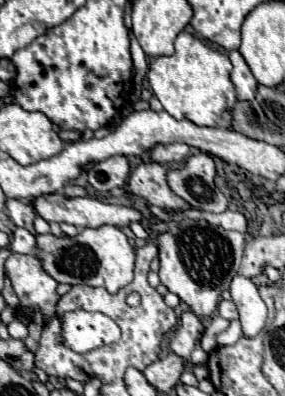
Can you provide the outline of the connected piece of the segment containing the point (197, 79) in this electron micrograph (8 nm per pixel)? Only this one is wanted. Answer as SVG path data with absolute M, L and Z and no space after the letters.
M181 32L175 38L175 52L171 56L157 56L149 62L149 84L153 94L163 104L165 112L175 120L191 120L197 126L231 126L231 108L237 102L235 86L229 78L229 58L199 40L189 32Z

